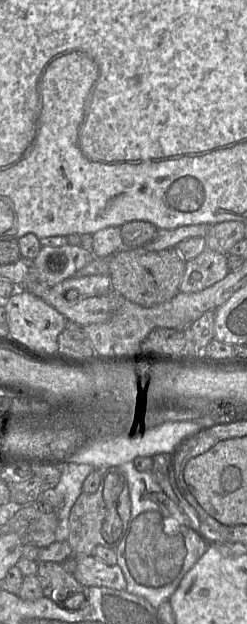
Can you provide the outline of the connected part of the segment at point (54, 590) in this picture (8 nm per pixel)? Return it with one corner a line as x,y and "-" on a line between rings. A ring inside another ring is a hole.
38,562
36,576
42,586
43,595
63,608
62,602
68,594
84,594
85,587
60,563

